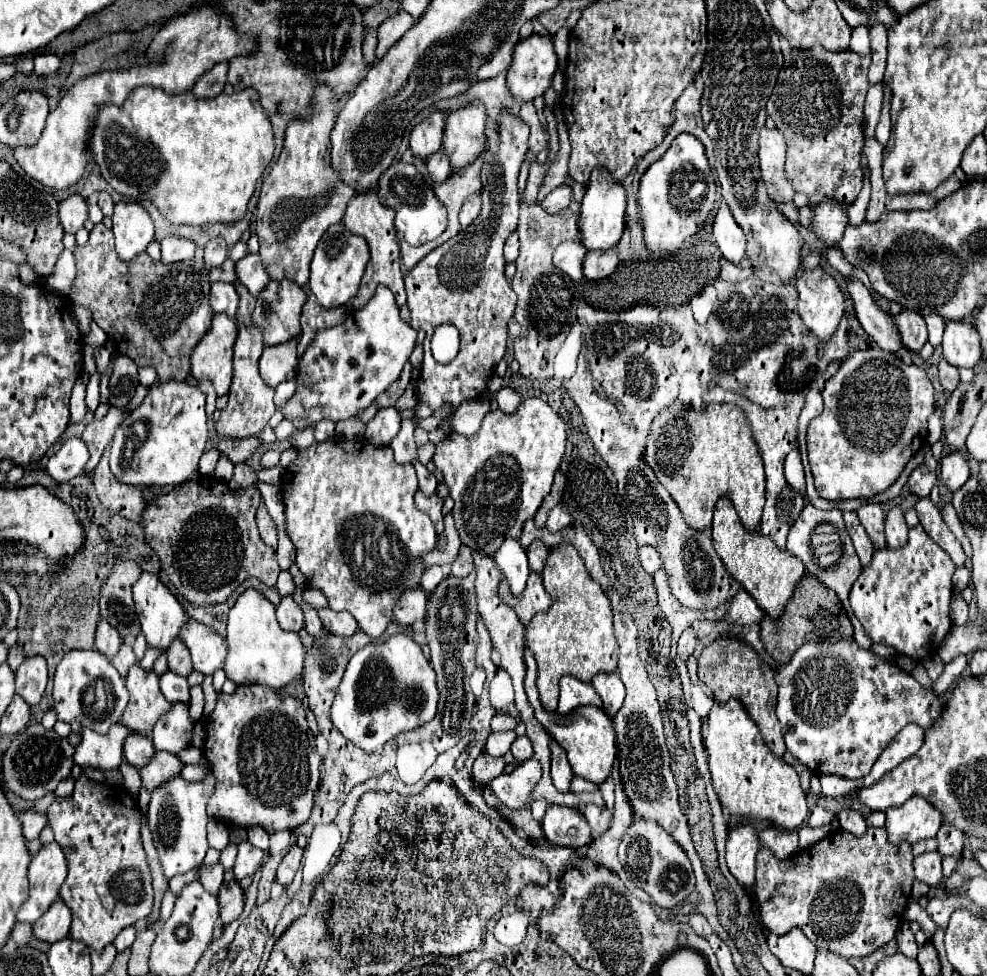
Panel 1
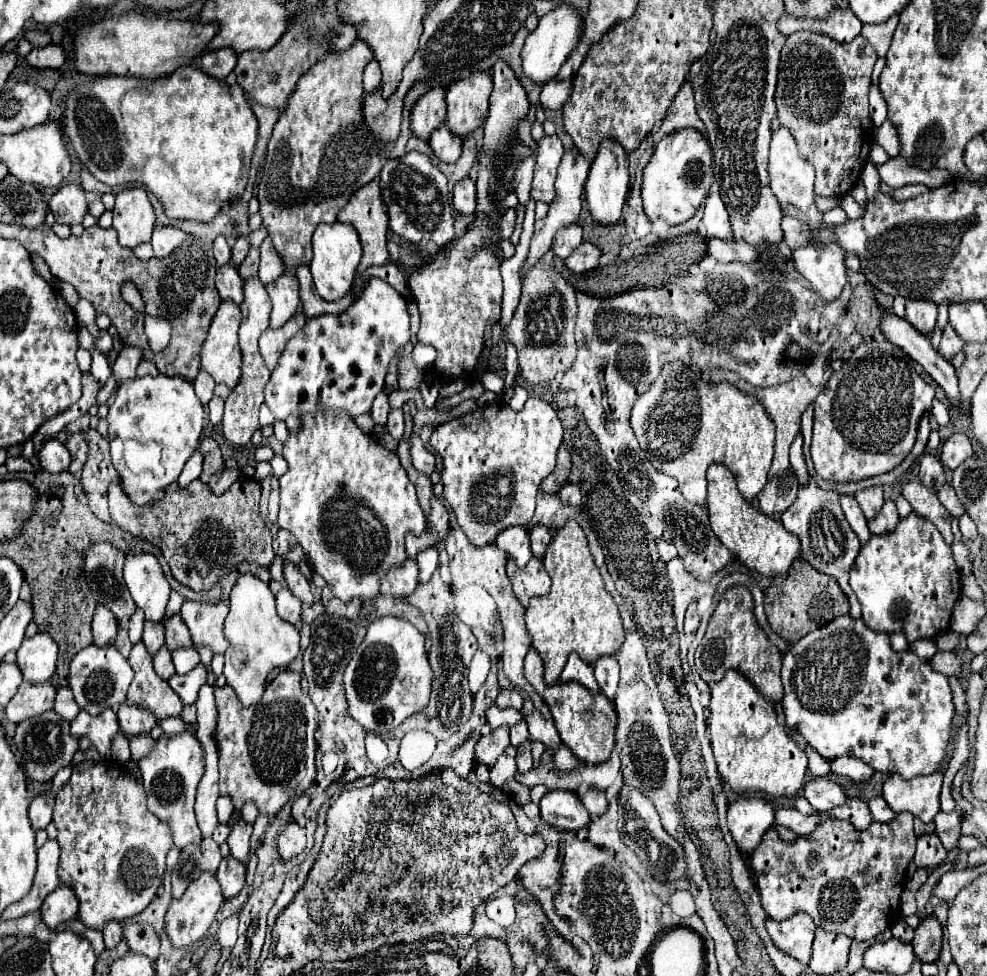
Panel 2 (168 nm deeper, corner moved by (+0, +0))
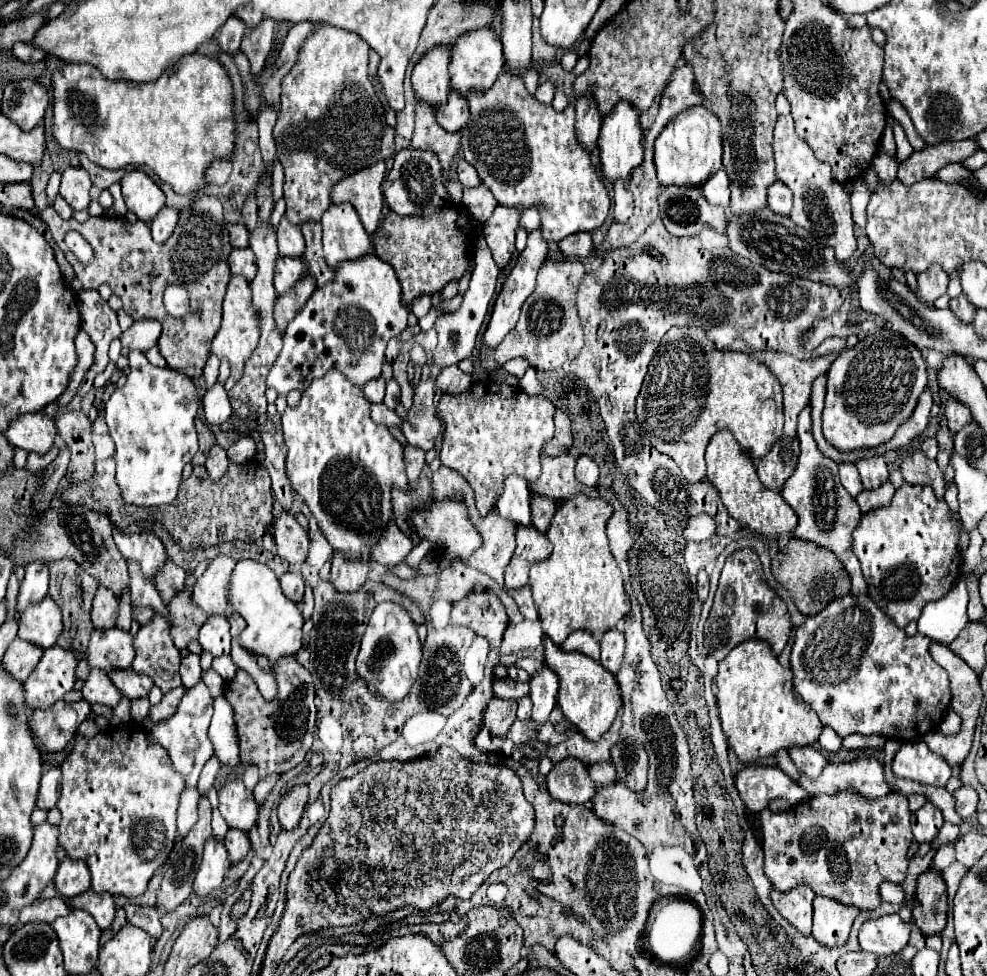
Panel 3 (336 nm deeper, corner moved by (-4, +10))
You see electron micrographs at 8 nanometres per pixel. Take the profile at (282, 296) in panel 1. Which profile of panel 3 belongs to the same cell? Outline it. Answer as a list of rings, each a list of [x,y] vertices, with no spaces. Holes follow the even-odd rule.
[[[278,257],[274,269],[274,289],[278,295],[290,291],[294,283],[304,275],[304,265],[300,257]]]

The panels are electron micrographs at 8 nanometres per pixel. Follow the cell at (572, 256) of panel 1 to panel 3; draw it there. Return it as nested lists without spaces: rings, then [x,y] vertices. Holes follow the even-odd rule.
[[[504,69],[494,81],[492,89],[486,93],[470,93],[470,121],[466,129],[462,129],[462,153],[464,159],[478,171],[482,185],[490,189],[500,205],[516,207],[526,211],[536,207],[540,211],[540,233],[546,241],[560,241],[572,233],[594,231],[598,229],[610,211],[610,197],[604,187],[604,181],[596,167],[592,165],[592,157],[578,143],[574,129],[574,105],[570,103],[564,111],[556,111],[552,105],[540,103],[534,95],[526,91],[524,79],[520,73],[510,73]]]

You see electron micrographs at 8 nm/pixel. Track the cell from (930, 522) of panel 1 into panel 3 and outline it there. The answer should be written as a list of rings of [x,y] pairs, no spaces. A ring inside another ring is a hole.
[[[914,451],[912,455],[904,457],[900,471],[906,483],[930,485],[938,497],[944,497],[944,473],[940,471],[938,463],[928,459],[922,451]]]

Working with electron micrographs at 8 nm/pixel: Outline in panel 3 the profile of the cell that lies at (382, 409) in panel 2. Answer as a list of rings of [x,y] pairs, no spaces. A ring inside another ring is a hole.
[[[378,377],[374,381],[368,381],[362,387],[362,393],[370,403],[380,403],[384,399],[384,387],[386,387],[386,381],[382,377]]]

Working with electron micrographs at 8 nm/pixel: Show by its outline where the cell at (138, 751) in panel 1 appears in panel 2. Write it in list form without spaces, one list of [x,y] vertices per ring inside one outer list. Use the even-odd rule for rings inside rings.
[[[124,703],[118,709],[118,723],[120,723],[120,731],[126,737],[136,737],[136,735],[142,735],[142,733],[148,735],[152,731],[152,727],[156,725],[156,719],[150,711]]]

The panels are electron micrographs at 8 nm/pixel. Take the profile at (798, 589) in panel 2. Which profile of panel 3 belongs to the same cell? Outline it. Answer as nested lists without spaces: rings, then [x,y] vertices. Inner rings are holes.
[[[792,537],[784,549],[778,549],[772,559],[772,571],[778,583],[782,583],[794,597],[794,603],[800,613],[816,615],[836,597],[850,593],[850,575],[842,563],[830,553],[830,549],[820,549],[812,541],[802,541]]]

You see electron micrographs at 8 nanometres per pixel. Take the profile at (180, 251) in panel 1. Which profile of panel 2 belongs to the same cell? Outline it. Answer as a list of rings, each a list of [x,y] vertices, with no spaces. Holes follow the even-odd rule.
[[[156,227],[152,233],[152,247],[154,255],[158,259],[170,255],[174,249],[178,249],[186,239],[186,233],[178,227]]]

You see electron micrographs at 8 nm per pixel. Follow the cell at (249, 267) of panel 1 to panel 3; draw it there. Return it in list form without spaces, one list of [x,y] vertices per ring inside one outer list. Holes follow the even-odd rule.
[[[282,217],[278,225],[278,249],[280,255],[296,255],[296,257],[300,257],[304,249],[304,237],[300,225],[290,225],[286,217]]]

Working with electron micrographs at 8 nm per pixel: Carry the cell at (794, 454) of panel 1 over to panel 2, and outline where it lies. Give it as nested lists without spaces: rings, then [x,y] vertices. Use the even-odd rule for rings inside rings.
[[[796,435],[796,439],[792,441],[790,465],[798,477],[800,489],[798,489],[798,499],[782,513],[782,523],[784,523],[786,531],[798,535],[800,545],[802,545],[802,559],[806,559],[820,573],[826,573],[838,581],[840,589],[846,593],[846,597],[850,601],[850,615],[854,619],[860,619],[862,617],[860,603],[848,585],[848,573],[850,573],[850,567],[854,565],[854,559],[858,557],[860,541],[854,535],[854,531],[850,529],[850,525],[846,523],[846,517],[842,515],[838,495],[832,491],[822,491],[808,475],[806,465],[804,465],[804,455],[802,455],[802,435]]]

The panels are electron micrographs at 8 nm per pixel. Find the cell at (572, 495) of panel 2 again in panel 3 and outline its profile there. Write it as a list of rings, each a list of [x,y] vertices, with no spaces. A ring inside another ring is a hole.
[[[582,455],[576,463],[576,477],[588,487],[596,487],[596,483],[598,483],[598,463],[592,457]]]

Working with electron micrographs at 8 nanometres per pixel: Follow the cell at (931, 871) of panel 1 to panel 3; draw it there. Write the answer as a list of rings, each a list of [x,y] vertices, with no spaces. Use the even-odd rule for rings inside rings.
[[[932,803],[922,805],[922,809],[912,813],[912,833],[914,833],[914,839],[918,843],[932,841],[938,835],[942,823],[944,823],[942,811],[936,805],[932,805]]]

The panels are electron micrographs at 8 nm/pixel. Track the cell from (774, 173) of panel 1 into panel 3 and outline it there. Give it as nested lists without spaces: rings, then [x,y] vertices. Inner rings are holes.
[[[780,115],[774,129],[774,157],[776,157],[776,175],[786,183],[794,193],[792,221],[810,231],[812,237],[822,241],[822,245],[832,247],[840,263],[848,261],[856,251],[854,223],[850,211],[850,193],[842,183],[834,181],[830,165],[818,161],[814,151],[806,141],[802,141],[794,131],[794,121],[790,115]]]

